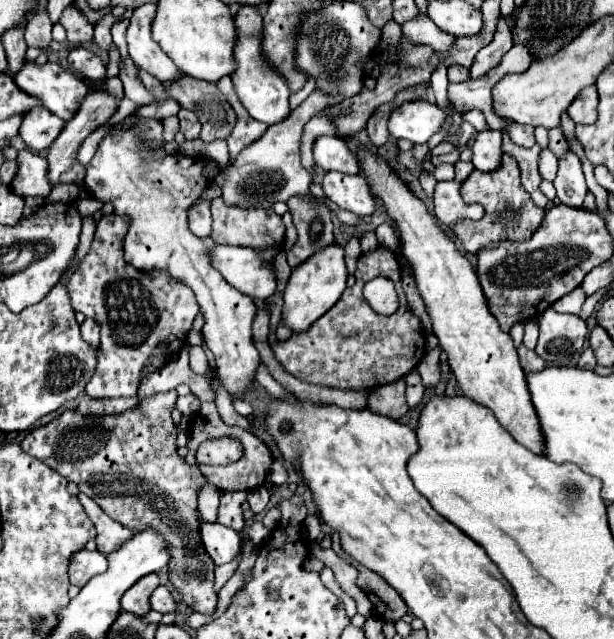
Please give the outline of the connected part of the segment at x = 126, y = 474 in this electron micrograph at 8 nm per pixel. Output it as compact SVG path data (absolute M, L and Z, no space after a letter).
M176 390L154 394L140 400L134 410L102 418L66 410L50 424L30 430L20 446L26 454L52 466L52 470L70 482L76 482L80 492L90 496L112 520L132 532L152 528L164 534L166 540L176 540L188 528L188 552L170 554L168 578L188 608L212 616L218 606L214 562L202 550L200 518L196 514L198 492L206 484L206 478L198 466L190 466L178 456L178 428L170 416L176 398Z

